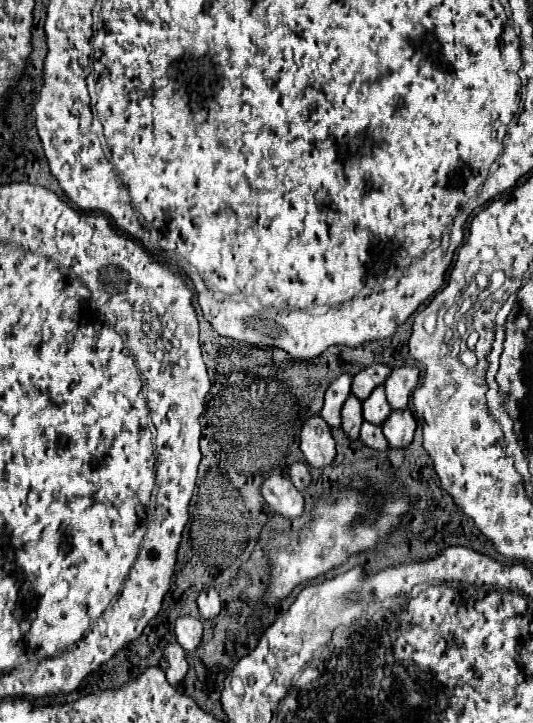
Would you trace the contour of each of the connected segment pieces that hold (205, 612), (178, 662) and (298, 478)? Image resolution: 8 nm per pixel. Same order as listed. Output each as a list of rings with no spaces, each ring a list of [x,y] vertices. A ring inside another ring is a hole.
[[[207,587],[199,593],[197,597],[197,605],[201,611],[201,617],[205,619],[213,619],[217,617],[217,613],[221,611],[221,603],[219,603],[219,593],[215,587]]]
[[[169,643],[161,657],[161,669],[165,671],[169,683],[179,685],[187,673],[187,659],[185,651],[177,643]]]
[[[293,463],[293,467],[289,467],[289,479],[299,491],[303,491],[311,485],[311,475],[309,475],[305,463]]]

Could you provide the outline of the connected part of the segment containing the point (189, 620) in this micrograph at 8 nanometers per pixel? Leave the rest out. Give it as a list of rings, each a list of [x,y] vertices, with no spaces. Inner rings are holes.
[[[183,615],[183,617],[177,617],[175,619],[175,637],[177,637],[177,643],[187,651],[195,651],[199,641],[201,641],[201,635],[203,635],[203,627],[201,627],[201,621],[191,617],[191,615]]]

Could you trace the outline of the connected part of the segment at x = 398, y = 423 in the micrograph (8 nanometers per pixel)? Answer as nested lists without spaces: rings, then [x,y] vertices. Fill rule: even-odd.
[[[409,409],[391,411],[391,415],[381,425],[383,435],[391,447],[407,447],[413,441],[415,427],[417,427],[417,423]]]

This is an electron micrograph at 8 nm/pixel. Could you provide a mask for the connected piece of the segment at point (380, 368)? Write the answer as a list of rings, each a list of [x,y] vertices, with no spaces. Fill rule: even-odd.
[[[371,363],[369,367],[361,369],[355,377],[353,377],[353,385],[351,385],[351,391],[353,395],[357,395],[361,401],[365,401],[369,397],[369,393],[383,385],[385,377],[389,375],[389,367],[387,365],[381,365],[381,363]]]

